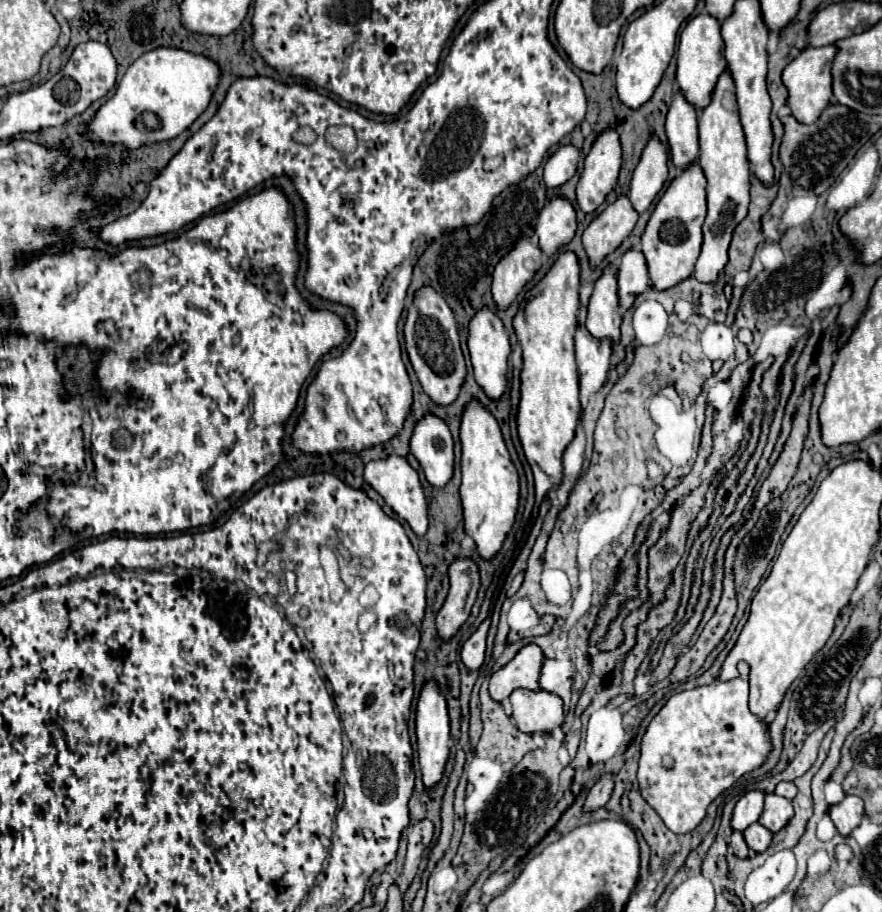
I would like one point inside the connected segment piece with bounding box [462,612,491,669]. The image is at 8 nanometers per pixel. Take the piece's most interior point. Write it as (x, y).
(473, 653)

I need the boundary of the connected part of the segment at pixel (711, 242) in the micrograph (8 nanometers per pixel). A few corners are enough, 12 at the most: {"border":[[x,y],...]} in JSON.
{"border":[[728,71],[698,117],[708,215],[694,277],[716,283],[750,163]]}

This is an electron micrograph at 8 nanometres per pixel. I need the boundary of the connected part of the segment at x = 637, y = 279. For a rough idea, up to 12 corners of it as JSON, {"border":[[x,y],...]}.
{"border":[[626,251],[618,263],[618,299],[624,309],[650,289],[644,255]]}

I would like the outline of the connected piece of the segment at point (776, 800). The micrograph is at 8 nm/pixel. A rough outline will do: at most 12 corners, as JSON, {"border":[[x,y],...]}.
{"border":[[766,795],[760,825],[778,833],[794,815],[792,801]]}

